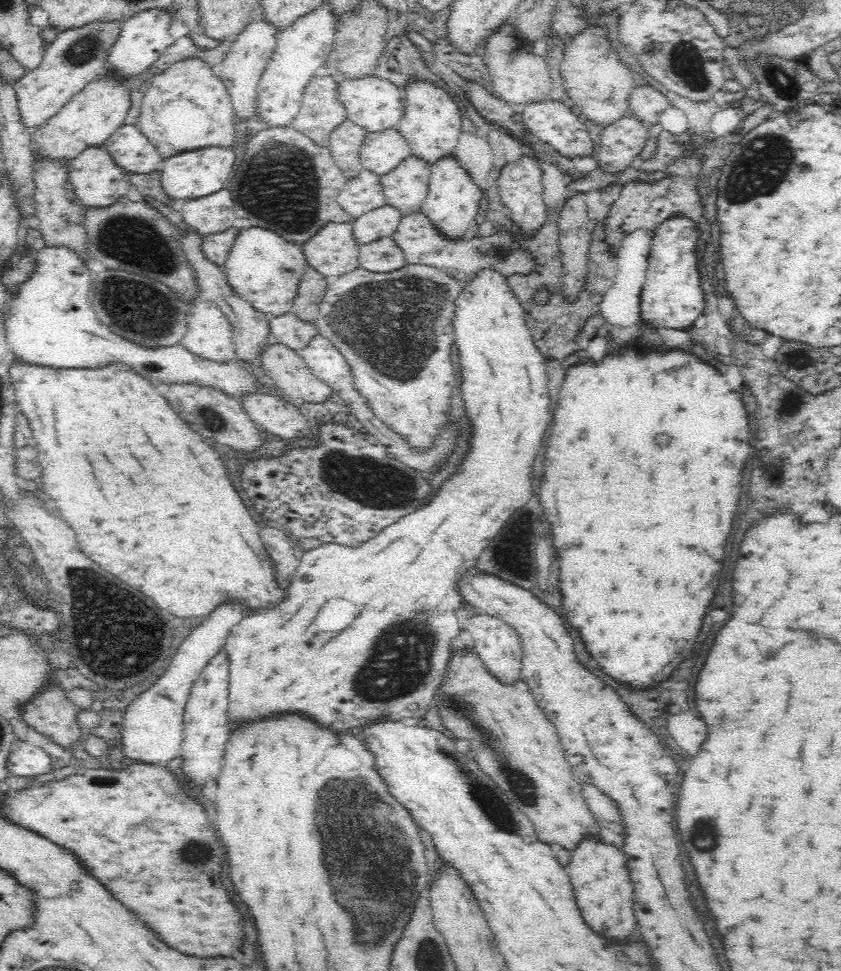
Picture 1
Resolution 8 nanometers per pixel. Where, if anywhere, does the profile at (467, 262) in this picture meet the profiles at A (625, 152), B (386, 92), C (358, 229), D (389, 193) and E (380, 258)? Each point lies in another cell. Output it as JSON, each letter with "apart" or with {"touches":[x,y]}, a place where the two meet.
{"A":"apart","B":"apart","C":{"touches":[395,225]},"D":{"touches":[410,212]},"E":{"touches":[398,249]}}

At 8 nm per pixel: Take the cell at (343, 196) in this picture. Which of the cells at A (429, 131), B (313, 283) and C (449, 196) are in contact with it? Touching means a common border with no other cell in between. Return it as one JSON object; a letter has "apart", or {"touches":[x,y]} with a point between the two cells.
{"A":"apart","B":"apart","C":"apart"}

